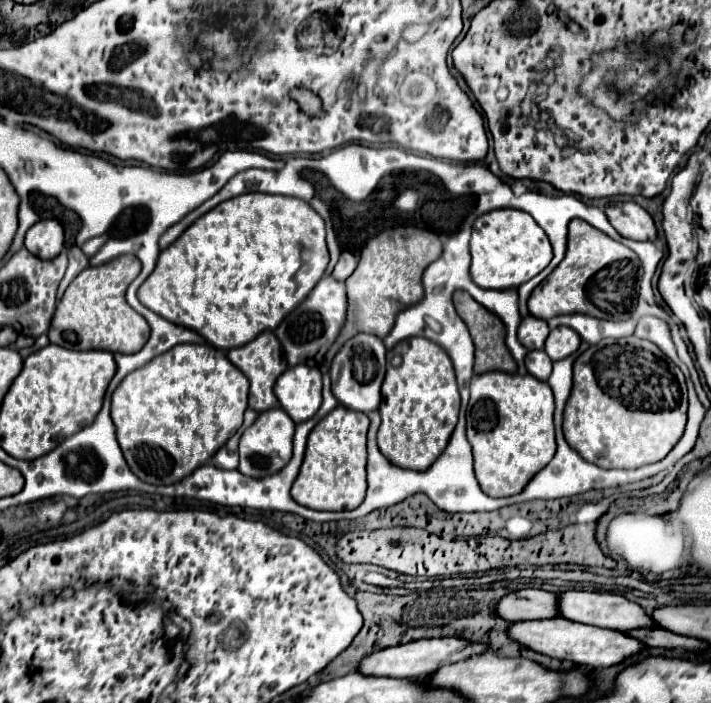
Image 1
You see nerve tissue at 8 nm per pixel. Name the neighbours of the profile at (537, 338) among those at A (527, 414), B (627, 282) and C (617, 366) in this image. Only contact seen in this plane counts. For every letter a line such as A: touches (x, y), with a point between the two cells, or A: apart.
A: apart
B: touches (538, 317)
C: apart

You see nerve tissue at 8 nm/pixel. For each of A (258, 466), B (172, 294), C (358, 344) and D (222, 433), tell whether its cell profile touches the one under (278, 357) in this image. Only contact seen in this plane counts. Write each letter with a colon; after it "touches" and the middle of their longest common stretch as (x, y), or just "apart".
A: touches (268, 408)
B: touches (251, 339)
C: apart
D: touches (243, 374)

